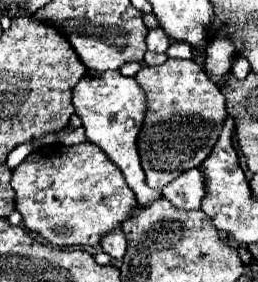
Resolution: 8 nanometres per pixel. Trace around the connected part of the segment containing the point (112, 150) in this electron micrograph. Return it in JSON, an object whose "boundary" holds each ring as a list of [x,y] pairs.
{"boundary":[[[87,71],[87,75],[73,89],[73,105],[75,105],[75,113],[83,121],[87,141],[101,147],[107,153],[107,157],[117,167],[121,167],[125,181],[137,195],[137,201],[141,201],[143,205],[149,205],[155,199],[159,199],[161,193],[147,187],[145,183],[145,173],[141,169],[139,151],[137,151],[137,135],[143,127],[145,107],[147,107],[145,91],[139,87],[137,79],[123,77],[117,71],[105,71],[105,73]]]}

